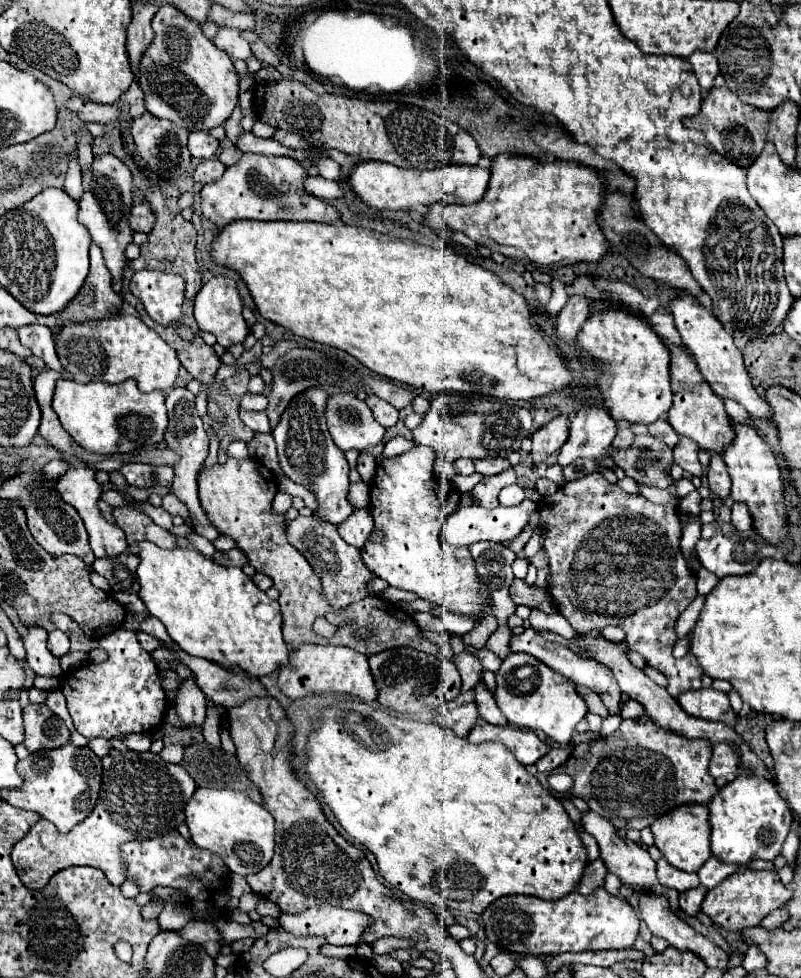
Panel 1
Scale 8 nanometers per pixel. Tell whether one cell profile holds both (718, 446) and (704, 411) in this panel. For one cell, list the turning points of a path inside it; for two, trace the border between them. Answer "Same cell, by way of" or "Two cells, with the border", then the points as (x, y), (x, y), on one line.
Same cell, by way of (717, 446)

